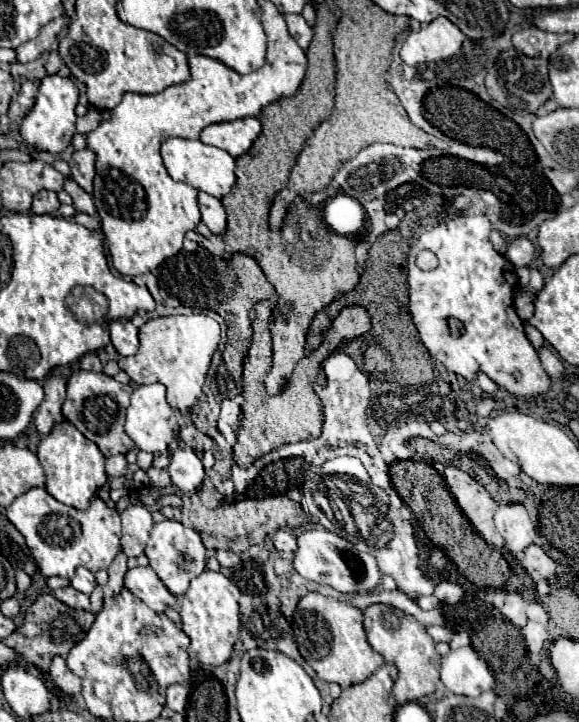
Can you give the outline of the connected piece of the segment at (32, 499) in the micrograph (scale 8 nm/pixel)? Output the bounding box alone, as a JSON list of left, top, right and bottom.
[7,488,121,578]

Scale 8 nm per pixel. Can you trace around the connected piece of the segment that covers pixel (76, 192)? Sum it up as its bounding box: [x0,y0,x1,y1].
[65,178,97,216]

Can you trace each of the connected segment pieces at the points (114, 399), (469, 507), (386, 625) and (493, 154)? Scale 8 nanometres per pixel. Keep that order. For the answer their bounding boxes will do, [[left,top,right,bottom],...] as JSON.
[[63,370,135,458],[443,466,503,548],[363,604,441,706],[471,148,503,166]]

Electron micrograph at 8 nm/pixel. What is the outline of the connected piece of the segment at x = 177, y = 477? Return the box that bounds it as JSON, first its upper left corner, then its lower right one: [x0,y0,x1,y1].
[169,448,205,496]

